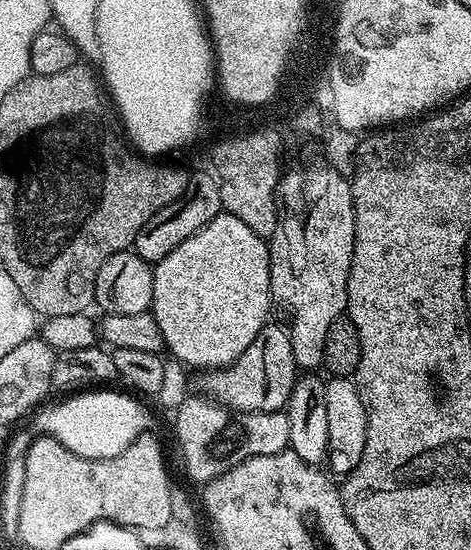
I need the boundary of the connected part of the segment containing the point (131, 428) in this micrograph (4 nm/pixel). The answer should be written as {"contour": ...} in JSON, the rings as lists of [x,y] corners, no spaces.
{"contour":[[[96,390],[82,392],[78,395],[70,395],[61,402],[44,405],[41,412],[45,414],[45,421],[37,421],[33,424],[34,431],[39,434],[47,435],[50,438],[61,442],[69,451],[76,455],[83,456],[85,459],[109,459],[123,452],[138,438],[139,435],[148,431],[149,418],[141,403],[130,393],[121,394],[116,390]]]}

